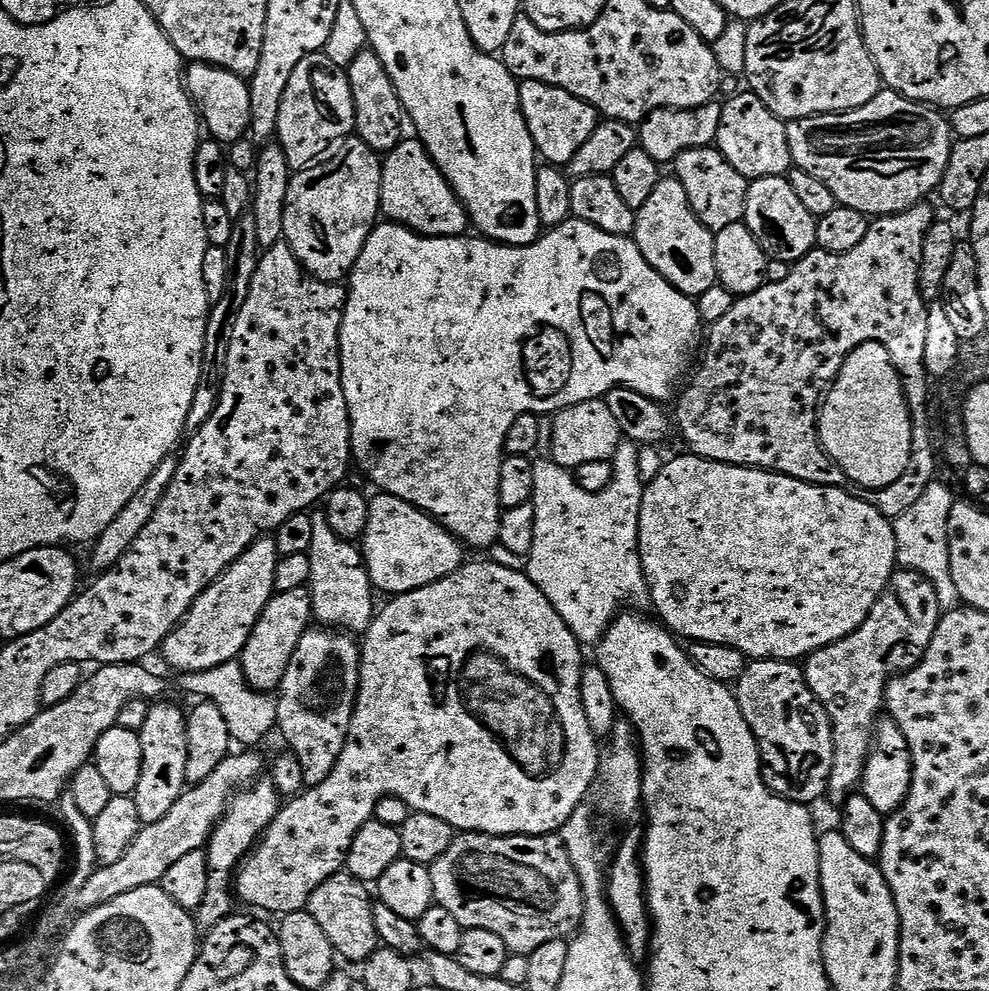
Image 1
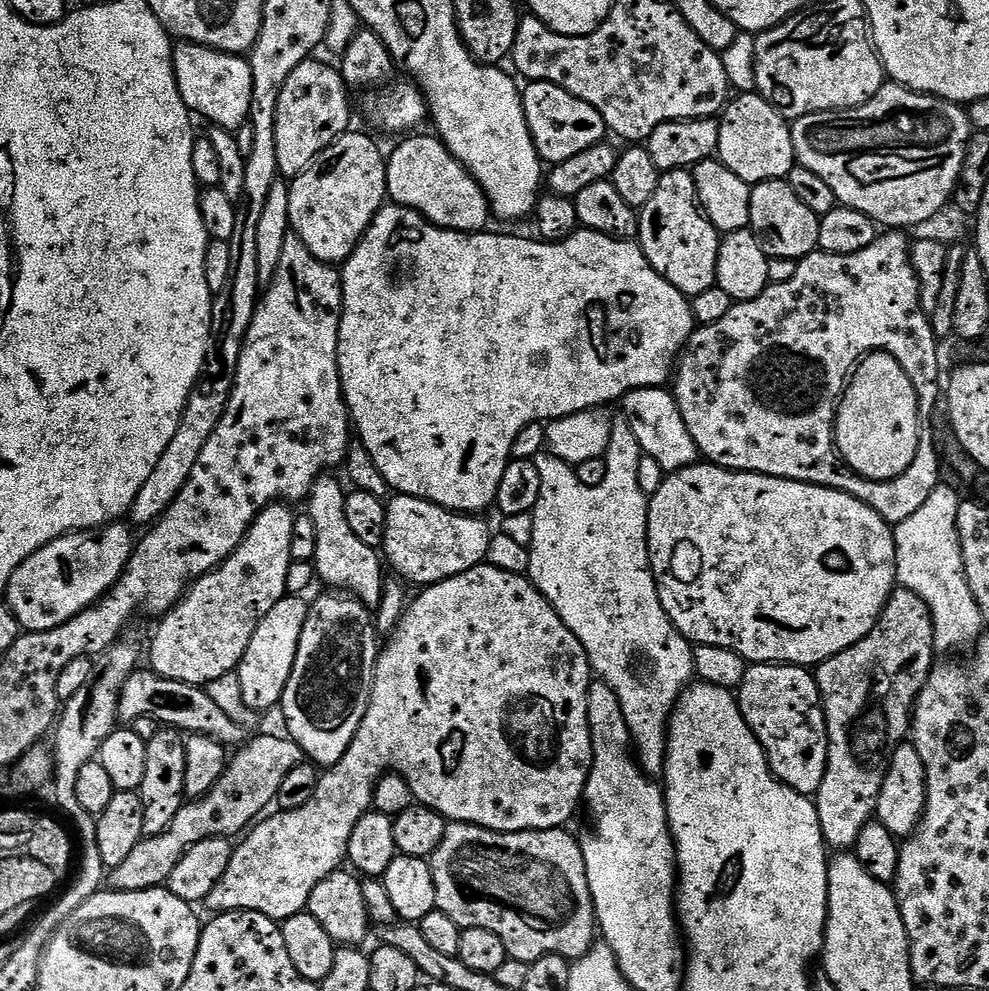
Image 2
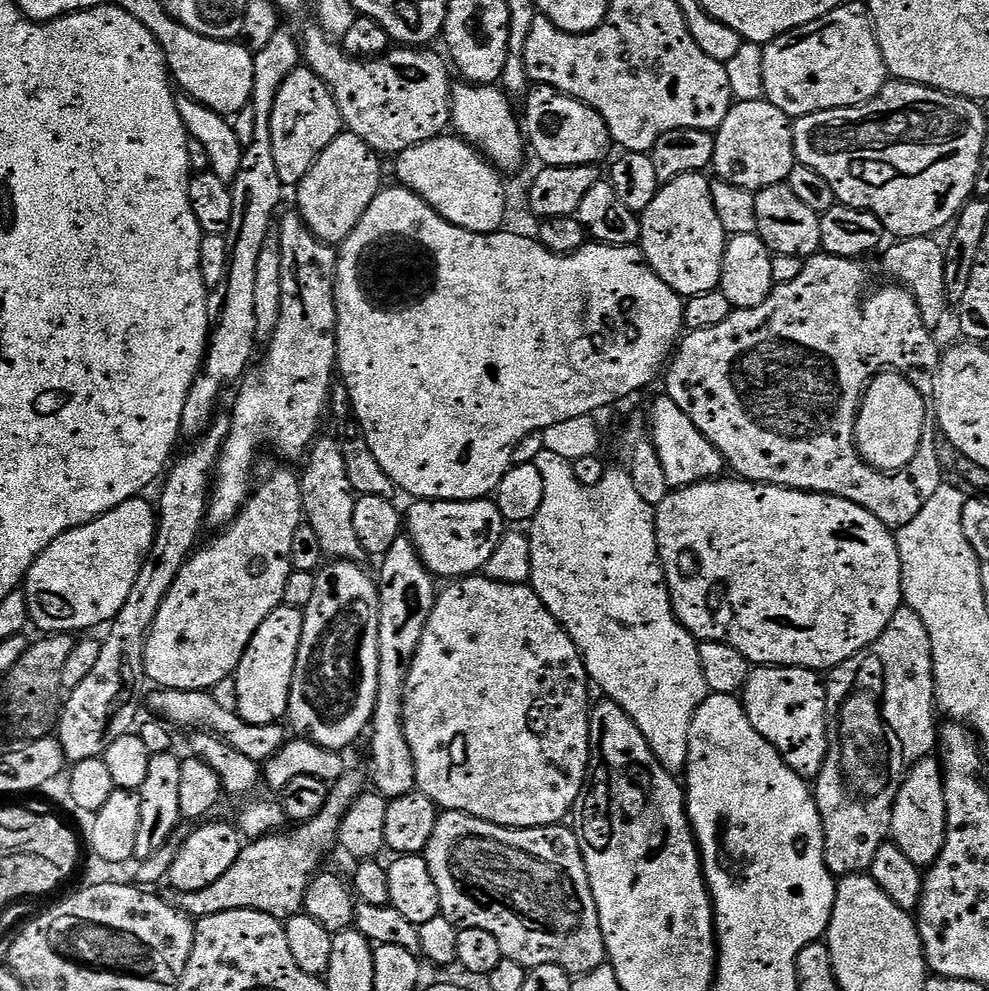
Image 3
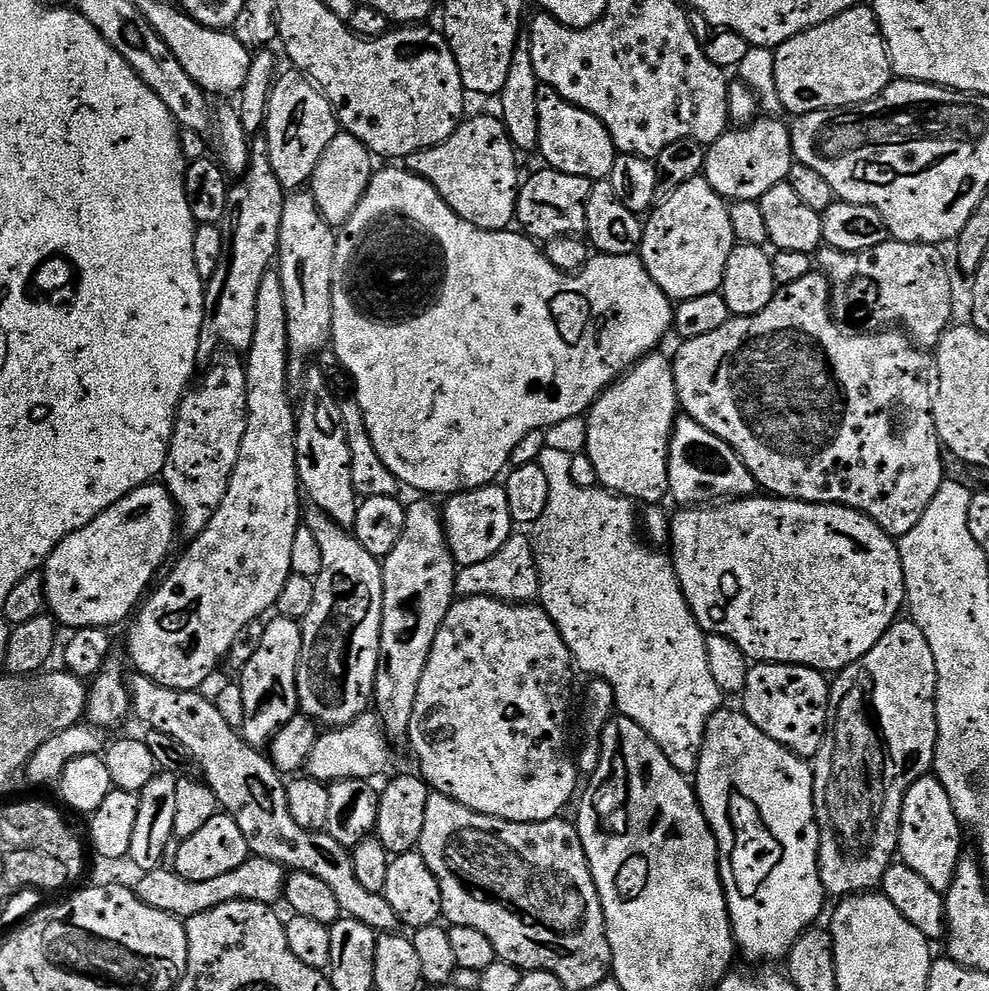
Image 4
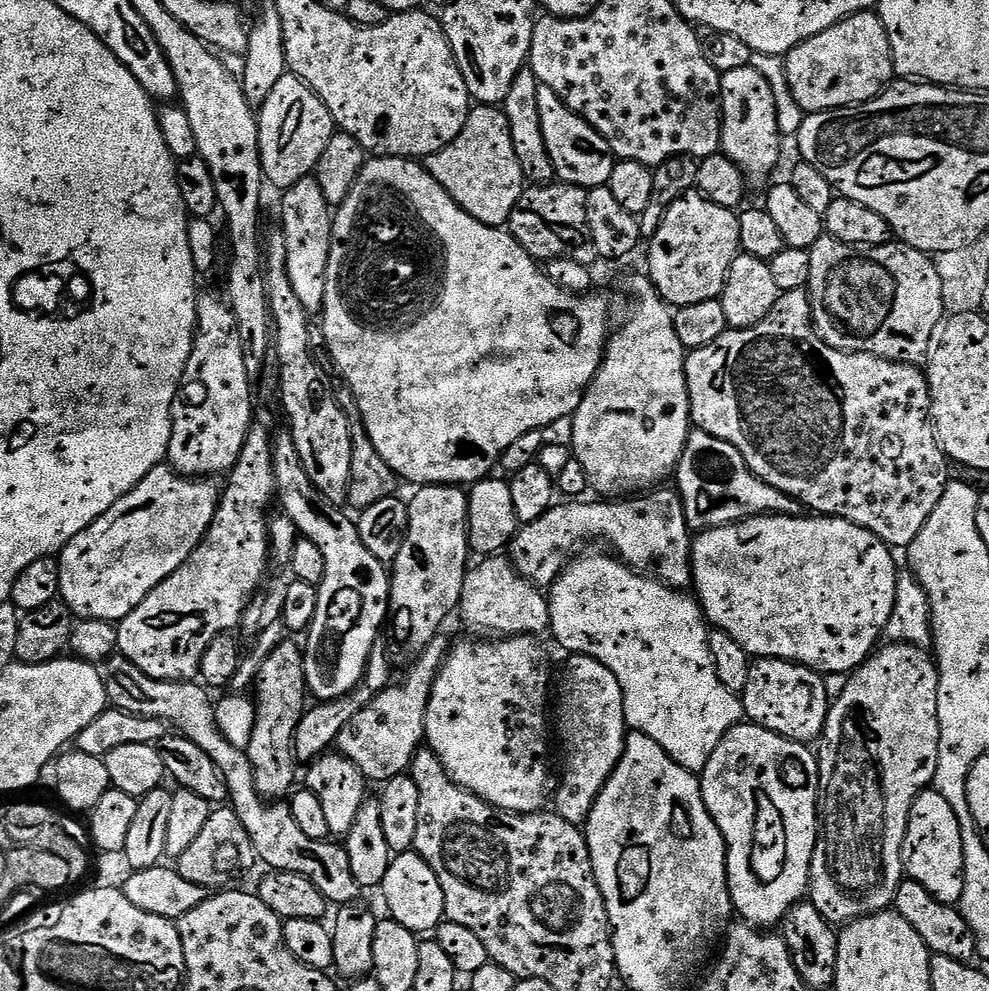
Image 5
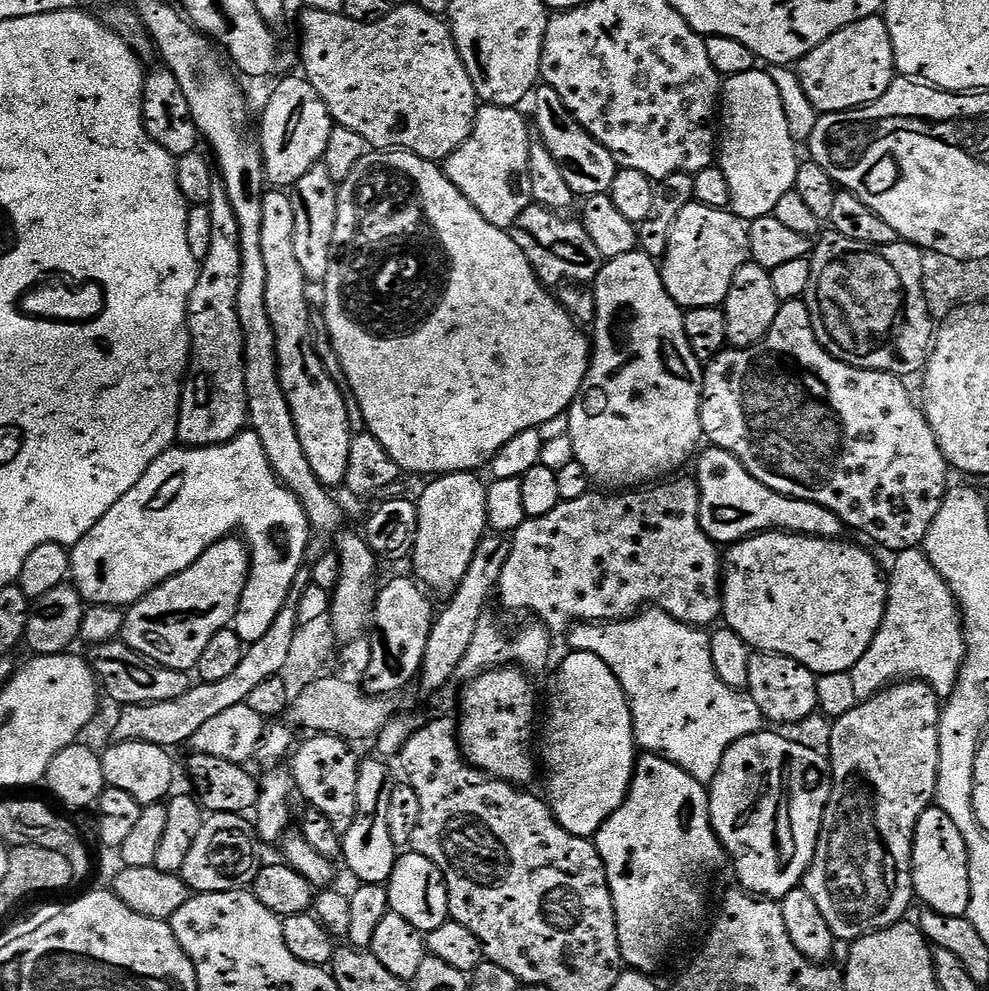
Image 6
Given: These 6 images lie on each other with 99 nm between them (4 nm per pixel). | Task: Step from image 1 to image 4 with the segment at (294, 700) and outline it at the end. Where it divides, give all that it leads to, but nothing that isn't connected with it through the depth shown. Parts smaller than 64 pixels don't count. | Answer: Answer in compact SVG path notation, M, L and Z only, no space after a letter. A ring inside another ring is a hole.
M305 507L302 524L314 533L314 538L318 538L318 547L322 549L322 570L315 578L314 606L310 606L310 614L306 614L302 622L302 654L296 675L299 711L315 720L317 725L327 726L329 729L341 728L343 724L352 724L354 718L369 711L370 701L373 699L372 691L380 657L384 570L381 561L371 556L351 531L335 524L322 510Z

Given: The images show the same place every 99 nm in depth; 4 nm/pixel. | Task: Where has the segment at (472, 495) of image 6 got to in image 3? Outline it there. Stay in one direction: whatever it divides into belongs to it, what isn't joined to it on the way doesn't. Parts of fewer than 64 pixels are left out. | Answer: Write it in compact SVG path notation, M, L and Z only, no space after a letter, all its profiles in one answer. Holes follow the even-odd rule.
M401 534L394 542L394 546L390 546L390 550L379 561L380 576L378 575L378 587L380 589L380 613L378 614L378 694L376 695L376 705L374 706L374 714L370 725L370 736L372 732L372 784L371 787L385 800L390 801L394 798L402 798L402 794L410 794L417 791L416 771L414 770L414 754L410 750L410 746L406 742L404 734L404 683L408 677L408 671L412 665L414 654L418 650L418 642L422 642L422 630L426 628L426 622L430 618L430 610L434 610L434 602L438 595L438 584L431 572L425 568L424 563L420 561L420 555L416 552L407 535Z

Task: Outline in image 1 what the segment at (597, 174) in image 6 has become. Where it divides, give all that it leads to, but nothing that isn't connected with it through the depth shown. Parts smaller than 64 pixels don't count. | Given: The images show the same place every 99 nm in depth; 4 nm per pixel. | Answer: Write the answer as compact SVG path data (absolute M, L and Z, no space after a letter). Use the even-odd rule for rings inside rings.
M525 80L520 84L520 109L526 118L526 126L530 130L532 140L536 143L536 151L544 156L549 165L566 166L582 150L586 138L594 134L598 123L598 113L582 98L570 94L564 88L550 86L546 82Z

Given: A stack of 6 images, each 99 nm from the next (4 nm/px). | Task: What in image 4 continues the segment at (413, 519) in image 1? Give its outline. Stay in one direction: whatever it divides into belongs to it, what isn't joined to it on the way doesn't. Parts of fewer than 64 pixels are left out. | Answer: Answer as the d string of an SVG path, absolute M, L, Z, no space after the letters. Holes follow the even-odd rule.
M493 482L469 492L457 492L455 496L447 497L445 504L448 505L443 505L442 508L444 537L460 568L485 562L498 554L498 550L502 549L503 544L514 533L510 502L506 502L506 490L499 483Z

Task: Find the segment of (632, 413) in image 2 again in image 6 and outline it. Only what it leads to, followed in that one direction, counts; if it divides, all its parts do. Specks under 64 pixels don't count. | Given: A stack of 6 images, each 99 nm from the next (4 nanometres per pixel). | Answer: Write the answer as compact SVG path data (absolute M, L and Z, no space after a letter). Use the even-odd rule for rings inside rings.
M705 447L695 457L695 464L694 479L700 487L700 525L717 545L731 546L738 540L746 540L765 530L821 536L827 540L845 535L846 525L838 518L838 514L826 510L826 506L818 506L814 502L783 496L770 490L770 486L758 482L758 478L754 478L754 474L750 474L746 466L742 466L737 456L726 450Z

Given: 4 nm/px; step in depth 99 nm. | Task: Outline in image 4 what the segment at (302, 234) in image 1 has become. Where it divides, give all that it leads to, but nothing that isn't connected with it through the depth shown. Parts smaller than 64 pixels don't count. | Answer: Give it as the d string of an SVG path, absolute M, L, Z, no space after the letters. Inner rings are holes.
M337 131L330 146L326 146L310 181L314 202L318 204L318 210L322 210L322 218L326 218L328 224L344 224L350 218L350 214L358 210L358 202L362 202L362 194L366 194L374 175L372 163L374 157L367 146L358 142L358 138L354 138L348 132Z

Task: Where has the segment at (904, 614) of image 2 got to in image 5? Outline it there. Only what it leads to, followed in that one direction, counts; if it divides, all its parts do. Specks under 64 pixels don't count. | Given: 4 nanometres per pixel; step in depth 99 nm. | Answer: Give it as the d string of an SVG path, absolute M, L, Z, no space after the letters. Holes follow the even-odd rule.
M885 643L879 650L873 651L872 655L845 679L848 681L845 682L840 697L837 700L835 697L828 709L828 717L822 733L822 743L819 745L821 748L818 748L820 786L822 789L822 803L818 808L818 816L822 821L822 831L819 833L816 849L812 855L810 902L833 926L843 926L849 920L857 920L875 912L889 911L895 905L898 886L906 876L902 846L908 829L908 815L913 802L918 798L918 794L925 791L935 781L936 771L938 770L938 742L940 741L938 682L940 681L940 670L936 667L935 659L929 653L927 656L924 652L927 651L919 644Z

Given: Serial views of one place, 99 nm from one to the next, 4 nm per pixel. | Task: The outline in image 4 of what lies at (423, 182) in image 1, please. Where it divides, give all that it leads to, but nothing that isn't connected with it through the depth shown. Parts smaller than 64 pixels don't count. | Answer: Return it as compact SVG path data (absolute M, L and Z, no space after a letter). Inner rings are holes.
M471 116L459 124L446 142L405 156L402 164L430 182L458 218L487 232L502 232L511 229L516 220L516 194L522 183L522 175L516 169L518 152L500 118Z

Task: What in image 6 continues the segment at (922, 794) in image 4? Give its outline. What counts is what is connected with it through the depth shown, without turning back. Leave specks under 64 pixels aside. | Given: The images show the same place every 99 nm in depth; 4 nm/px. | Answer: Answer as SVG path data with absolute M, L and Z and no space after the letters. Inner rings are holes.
M929 806L924 813L918 818L916 823L916 833L912 839L912 890L917 901L924 903L923 907L930 912L937 912L943 916L967 916L968 907L970 906L970 866L968 865L968 851L966 850L966 842L959 832L958 826L954 826L954 822L950 819L950 814L946 814L946 810L942 810L938 806Z

